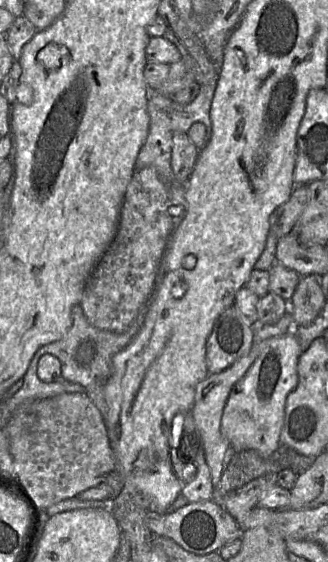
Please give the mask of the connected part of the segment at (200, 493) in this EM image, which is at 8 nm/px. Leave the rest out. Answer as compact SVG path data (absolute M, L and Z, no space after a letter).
M201 442L193 465L195 467L194 477L188 483L184 484L181 494L189 503L212 500L213 483L209 468L205 461Z

